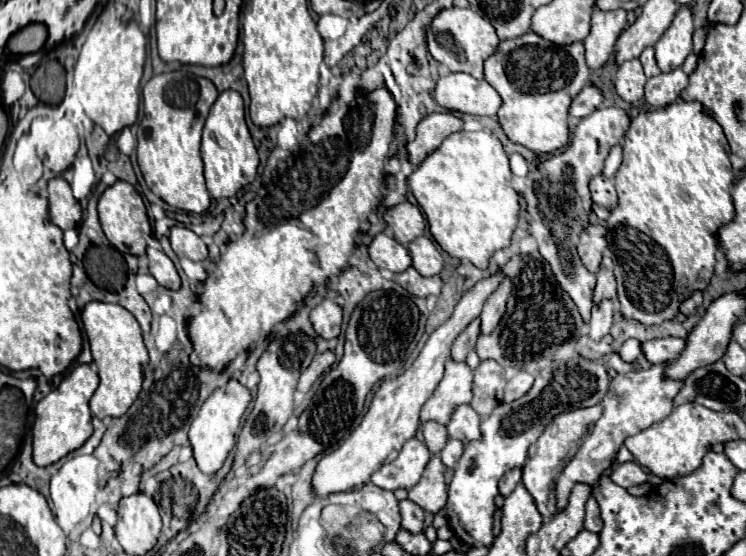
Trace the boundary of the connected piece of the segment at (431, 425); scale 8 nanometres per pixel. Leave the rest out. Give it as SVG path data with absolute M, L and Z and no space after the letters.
M426 422L424 426L424 440L426 440L426 446L432 454L438 454L446 442L448 442L448 434L446 434L446 426L438 424L438 422Z

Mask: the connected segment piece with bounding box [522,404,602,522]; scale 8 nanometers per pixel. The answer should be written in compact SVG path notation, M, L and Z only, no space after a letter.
M596 404L592 408L580 408L580 410L568 410L560 416L554 416L552 422L544 428L540 438L530 446L528 460L522 468L522 484L532 494L538 512L544 516L544 522L548 522L556 514L556 500L554 500L554 486L556 478L564 470L564 466L572 460L572 454L578 450L580 440L584 432L602 416L602 404Z

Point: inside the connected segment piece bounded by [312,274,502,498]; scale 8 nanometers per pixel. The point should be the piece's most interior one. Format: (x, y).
(392, 418)

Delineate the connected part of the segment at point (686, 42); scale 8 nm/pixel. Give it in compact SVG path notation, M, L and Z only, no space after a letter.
M680 6L670 28L654 46L656 62L662 72L670 72L682 66L682 62L692 52L692 32L694 32L692 12L686 6Z

